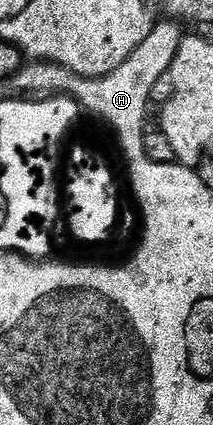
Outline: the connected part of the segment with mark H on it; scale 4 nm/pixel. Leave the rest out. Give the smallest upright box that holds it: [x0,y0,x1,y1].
[22,22,184,173]

